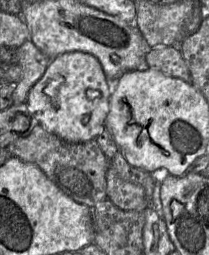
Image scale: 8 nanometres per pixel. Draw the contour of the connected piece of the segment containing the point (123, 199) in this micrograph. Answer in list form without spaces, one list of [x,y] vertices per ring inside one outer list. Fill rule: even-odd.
[[[111,161],[106,174],[106,194],[108,200],[124,211],[144,211],[149,206],[143,187],[138,184],[122,180],[111,166]]]

